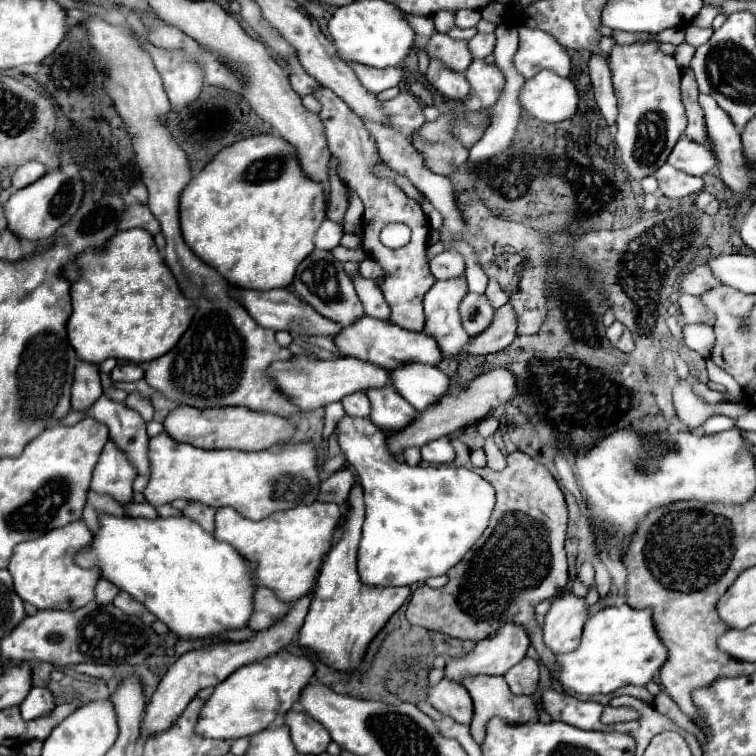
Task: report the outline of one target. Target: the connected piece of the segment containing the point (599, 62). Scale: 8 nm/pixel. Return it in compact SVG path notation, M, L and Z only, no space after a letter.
M591 53L589 77L591 77L591 83L593 83L595 101L601 109L601 113L605 115L607 125L613 125L615 117L617 117L617 99L613 95L613 85L611 85L611 73L609 73L609 67L607 67L607 59L601 53Z

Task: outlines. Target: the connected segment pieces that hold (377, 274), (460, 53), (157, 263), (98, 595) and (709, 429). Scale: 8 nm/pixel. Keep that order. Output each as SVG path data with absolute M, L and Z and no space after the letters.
M373 259L361 261L361 263L359 263L359 271L361 271L363 277L369 277L369 279L381 283L381 267L379 267Z
M435 33L427 43L427 53L437 55L445 65L457 71L465 71L473 61L467 39L453 39L449 35Z
M145 229L119 231L107 247L99 253L85 251L81 257L65 267L65 277L71 279L71 303L73 313L67 323L67 333L79 359L99 365L101 361L115 357L133 363L153 361L177 345L183 333L189 329L193 315L197 313L197 301L183 295L177 279L165 265L153 235Z
M101 579L101 581L97 583L97 589L95 589L95 601L107 605L107 603L111 603L117 595L119 595L119 589L117 589L111 581Z
M711 415L705 423L703 423L703 433L705 435L713 435L713 433L719 433L719 431L727 431L727 429L731 429L731 427L735 427L733 425L733 419L729 419L729 417L725 417L725 415Z

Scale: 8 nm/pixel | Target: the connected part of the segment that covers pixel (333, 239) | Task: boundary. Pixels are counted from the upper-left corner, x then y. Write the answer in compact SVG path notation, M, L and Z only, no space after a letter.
M325 219L321 223L321 227L317 229L317 235L315 235L315 247L317 249L333 249L339 245L343 237L343 225L341 223L335 223L331 219Z

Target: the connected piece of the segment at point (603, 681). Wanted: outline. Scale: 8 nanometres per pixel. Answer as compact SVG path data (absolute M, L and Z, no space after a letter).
M629 605L605 607L587 619L581 643L575 651L557 653L551 679L565 691L579 695L609 695L625 685L647 685L665 663L667 651L661 645L649 609L631 609Z

